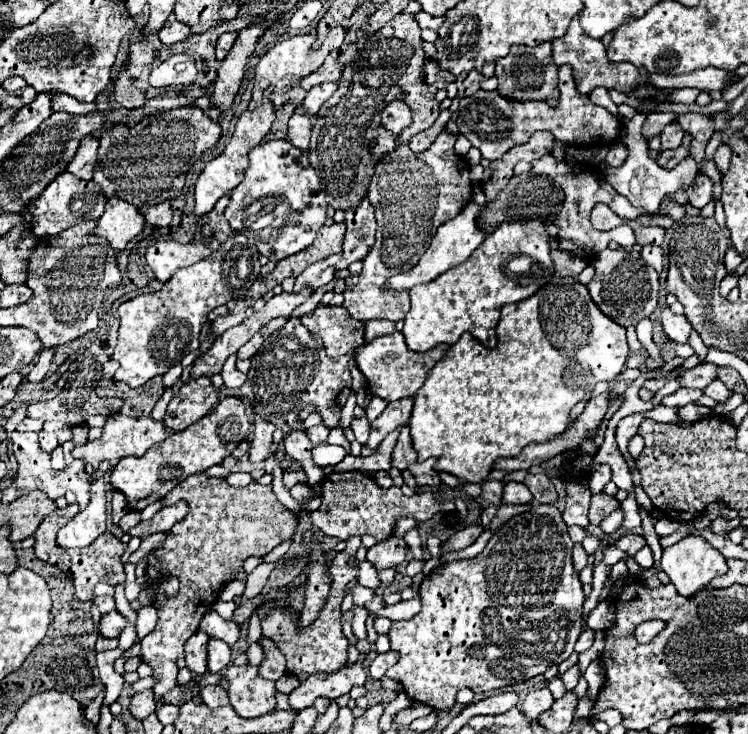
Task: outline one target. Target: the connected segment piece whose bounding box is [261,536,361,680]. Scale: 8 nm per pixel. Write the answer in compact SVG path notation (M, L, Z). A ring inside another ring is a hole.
M353 536L353 538L347 540L347 548L333 558L333 562L329 566L333 584L331 584L331 592L329 592L327 604L323 606L319 618L309 628L297 630L297 616L291 614L289 610L271 610L269 616L261 622L263 636L269 638L269 640L273 640L277 644L277 648L287 658L287 670L289 670L289 674L297 676L299 680L307 680L311 674L317 674L317 672L335 672L341 666L345 666L345 662L347 662L349 642L347 642L347 638L341 632L341 602L343 602L343 590L345 590L345 586L353 578L357 578L357 574L359 574L357 566L353 566L353 568L349 566L349 558L355 556L355 552L357 552L359 546L361 546L361 538Z

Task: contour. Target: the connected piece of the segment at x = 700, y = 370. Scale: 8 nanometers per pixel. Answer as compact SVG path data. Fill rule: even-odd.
M709 362L699 364L693 370L679 376L679 382L681 382L681 386L687 386L687 388L707 388L711 384L711 380L717 378L717 368L719 366L709 364Z

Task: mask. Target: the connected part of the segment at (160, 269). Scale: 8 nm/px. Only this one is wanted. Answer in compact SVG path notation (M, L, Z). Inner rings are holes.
M163 240L163 242L153 242L147 252L145 260L149 268L153 270L155 278L159 282L167 282L175 270L191 266L203 258L207 258L211 252L219 248L217 240L205 242L191 242L191 244L179 244L173 240Z

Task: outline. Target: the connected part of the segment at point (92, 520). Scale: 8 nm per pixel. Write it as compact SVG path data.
M103 477L98 478L91 486L91 502L79 512L67 526L57 534L57 546L61 548L85 548L93 544L105 528L106 483Z

